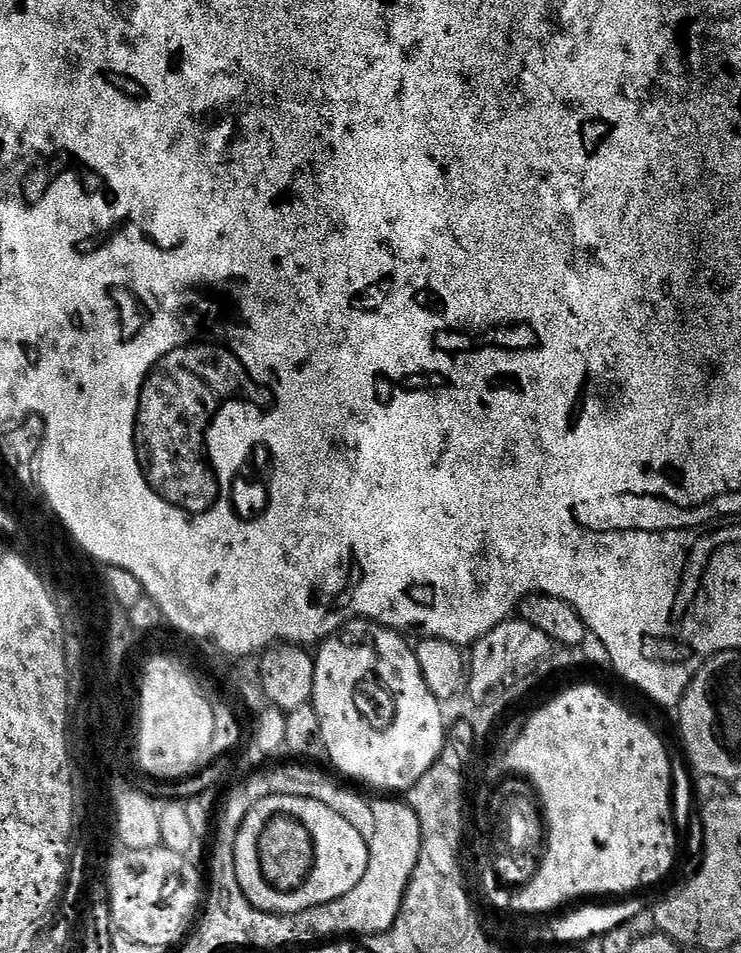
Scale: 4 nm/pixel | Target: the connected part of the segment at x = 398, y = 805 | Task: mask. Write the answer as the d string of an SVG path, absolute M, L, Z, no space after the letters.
M376 798L371 801L374 810L376 844L376 860L368 860L368 869L362 878L366 885L364 892L372 896L372 904L376 904L376 912L384 916L384 920L376 920L382 930L391 928L399 916L403 904L404 891L415 874L418 865L419 850L422 846L422 832L419 829L417 814L411 806L400 798Z

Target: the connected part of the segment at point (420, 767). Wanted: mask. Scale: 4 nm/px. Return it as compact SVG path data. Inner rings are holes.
M352 624L352 628L344 628L333 632L327 640L323 641L315 649L314 659L314 686L312 687L312 699L310 701L312 709L318 714L318 722L322 726L322 742L327 759L332 759L332 764L344 776L349 776L352 780L357 780L360 784L369 784L372 788L377 788L380 794L404 794L415 786L424 774L439 758L444 743L440 741L440 728L446 724L446 716L436 716L436 707L441 705L441 701L436 699L434 694L426 686L422 678L422 670L418 666L418 658L411 643L407 643L401 633L393 632L390 628L384 630L380 628L368 628L368 624Z

